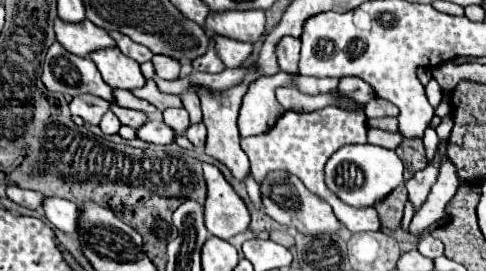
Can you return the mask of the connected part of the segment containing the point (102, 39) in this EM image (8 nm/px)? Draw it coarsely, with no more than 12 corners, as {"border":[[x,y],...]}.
{"border":[[57,18],[57,42],[67,52],[89,56],[117,46],[89,20],[67,24]]}

